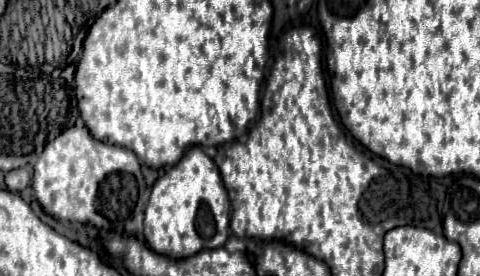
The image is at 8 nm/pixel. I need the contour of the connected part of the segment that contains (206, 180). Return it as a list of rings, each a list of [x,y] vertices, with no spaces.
[[[189,146],[173,168],[165,170],[153,188],[145,208],[145,238],[147,244],[165,256],[183,258],[193,256],[203,248],[219,248],[229,238],[231,204],[223,186],[219,168],[199,148]]]

